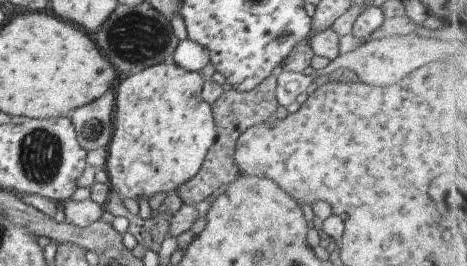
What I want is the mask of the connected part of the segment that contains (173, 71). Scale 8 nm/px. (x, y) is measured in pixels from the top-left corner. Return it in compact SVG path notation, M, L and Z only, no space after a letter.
M172 61L147 67L116 82L114 131L107 147L105 170L109 176L110 191L115 191L121 201L126 198L137 201L138 197L148 199L159 192L177 193L183 183L199 173L207 152L216 140L211 104L202 96L205 83L201 72L181 69Z

